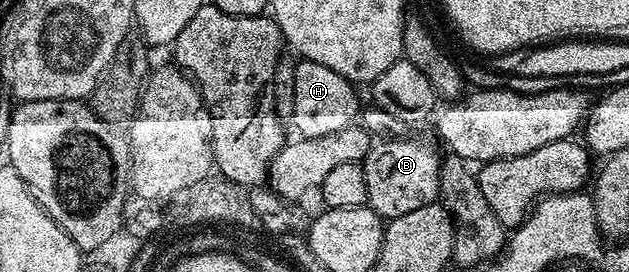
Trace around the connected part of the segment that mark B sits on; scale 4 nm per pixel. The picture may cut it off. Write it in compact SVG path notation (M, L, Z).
M389 138L377 142L368 150L362 164L366 177L367 206L373 207L385 221L435 203L440 195L441 153L420 139L410 138Z

